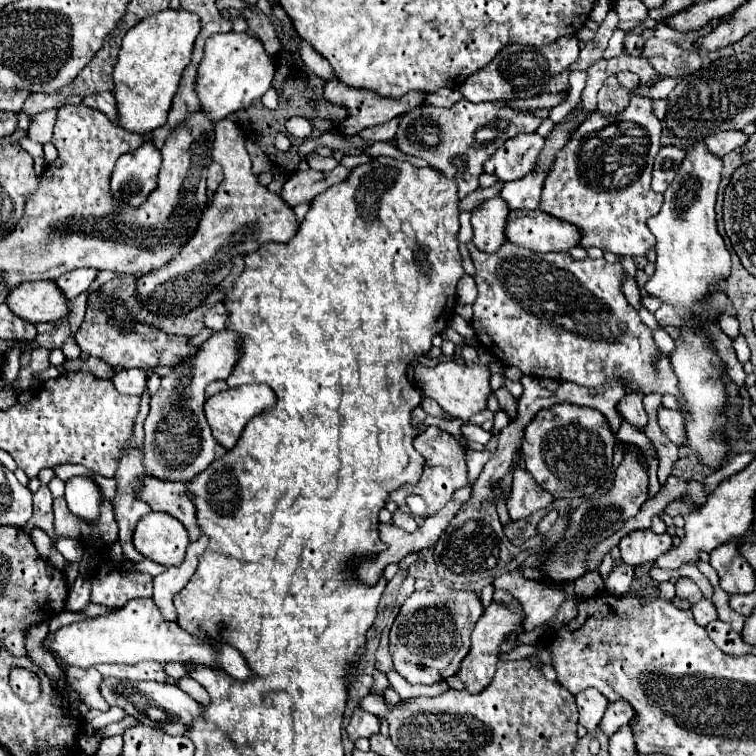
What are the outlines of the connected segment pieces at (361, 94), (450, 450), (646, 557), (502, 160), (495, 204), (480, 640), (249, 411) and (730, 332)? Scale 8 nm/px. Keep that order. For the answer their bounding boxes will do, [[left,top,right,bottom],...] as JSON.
[[324,81,426,135],[390,427,468,517],[620,529,672,567],[486,133,546,183],[472,195,510,253],[458,601,524,693],[204,383,276,449],[718,315,740,339]]

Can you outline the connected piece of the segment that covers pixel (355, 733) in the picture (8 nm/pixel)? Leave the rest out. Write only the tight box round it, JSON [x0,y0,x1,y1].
[348,707,380,741]

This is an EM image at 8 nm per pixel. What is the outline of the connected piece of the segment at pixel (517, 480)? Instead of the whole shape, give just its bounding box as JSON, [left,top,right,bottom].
[508,467,554,519]

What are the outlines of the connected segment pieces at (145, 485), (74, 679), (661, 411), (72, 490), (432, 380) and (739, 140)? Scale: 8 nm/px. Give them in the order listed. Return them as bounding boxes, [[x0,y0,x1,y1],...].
[[136,477,200,541],[66,667,110,711],[658,405,684,445],[66,477,102,523],[414,361,492,419],[704,131,748,157]]

